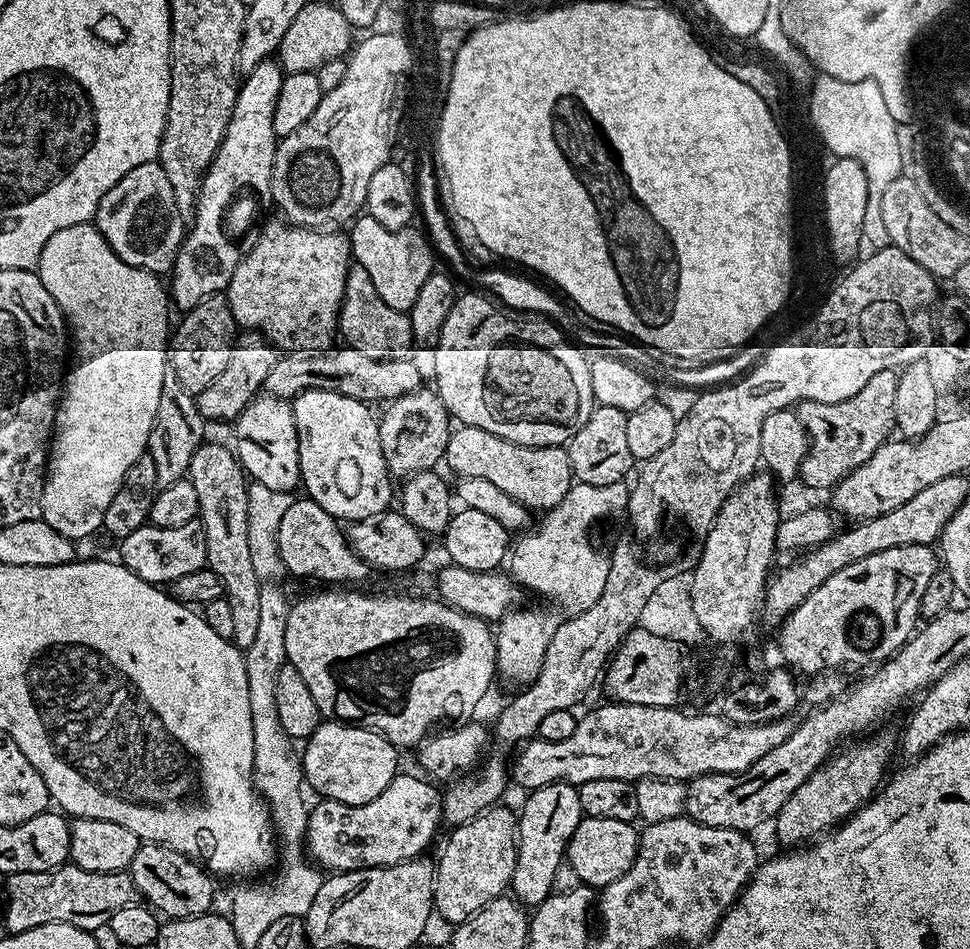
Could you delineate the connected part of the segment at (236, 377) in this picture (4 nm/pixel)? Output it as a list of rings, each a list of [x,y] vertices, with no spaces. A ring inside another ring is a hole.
[[[244,330],[239,333],[239,343],[233,348],[230,354],[230,366],[206,386],[206,390],[195,393],[196,405],[204,416],[205,421],[228,420],[234,422],[246,410],[246,406],[255,400],[258,393],[263,389],[266,382],[266,374],[270,374],[270,369],[274,367],[274,362],[278,359],[277,349],[273,348],[267,340],[263,339],[259,332],[255,330]]]

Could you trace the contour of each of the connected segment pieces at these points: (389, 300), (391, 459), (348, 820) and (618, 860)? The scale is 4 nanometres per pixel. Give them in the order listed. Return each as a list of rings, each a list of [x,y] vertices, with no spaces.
[[[367,214],[357,215],[350,227],[353,261],[361,264],[366,269],[366,274],[370,274],[374,287],[378,289],[378,298],[382,298],[386,306],[408,313],[418,299],[426,278],[430,278],[434,271],[434,249],[429,237],[420,228],[416,229],[416,226],[386,230],[386,226],[374,222],[374,218]]]
[[[421,386],[410,394],[402,394],[396,400],[387,401],[388,408],[379,413],[380,429],[378,430],[378,442],[382,442],[382,458],[386,458],[388,471],[396,478],[407,478],[416,472],[427,472],[437,467],[444,458],[446,442],[453,434],[453,429],[448,428],[450,417],[444,408],[440,396],[431,387]]]
[[[398,774],[390,782],[390,786],[386,786],[386,790],[382,790],[382,794],[374,798],[374,802],[366,802],[362,806],[350,806],[323,798],[317,799],[315,801],[317,804],[311,805],[304,835],[307,855],[321,869],[332,868],[328,870],[338,873],[352,872],[356,868],[381,868],[387,864],[401,864],[403,860],[413,860],[415,856],[427,853],[429,851],[427,848],[431,846],[436,831],[442,828],[440,811],[442,792],[435,783],[424,780],[419,780],[416,776]]]
[[[585,816],[568,843],[566,863],[578,874],[581,885],[601,890],[632,868],[638,855],[638,828],[632,822],[618,822],[618,818]]]

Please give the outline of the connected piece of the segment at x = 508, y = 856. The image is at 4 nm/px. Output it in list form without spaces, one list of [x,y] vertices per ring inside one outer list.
[[[493,806],[484,812],[479,812],[473,820],[465,824],[457,824],[451,829],[448,841],[440,852],[440,860],[435,861],[436,877],[432,879],[432,903],[438,916],[449,920],[449,925],[461,924],[466,918],[470,918],[486,902],[505,895],[509,891],[514,862],[516,861],[516,822],[517,813],[505,806]]]

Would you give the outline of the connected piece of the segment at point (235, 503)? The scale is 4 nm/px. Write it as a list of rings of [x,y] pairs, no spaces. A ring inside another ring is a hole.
[[[205,442],[198,446],[198,450],[194,450],[186,478],[194,482],[194,490],[198,490],[198,519],[206,530],[206,566],[214,570],[214,574],[218,574],[218,578],[224,583],[224,596],[230,604],[234,625],[231,641],[237,648],[247,650],[254,643],[262,611],[259,605],[259,600],[262,599],[260,579],[258,574],[254,574],[254,562],[250,559],[246,514],[249,477],[229,445],[227,448],[224,444]]]

